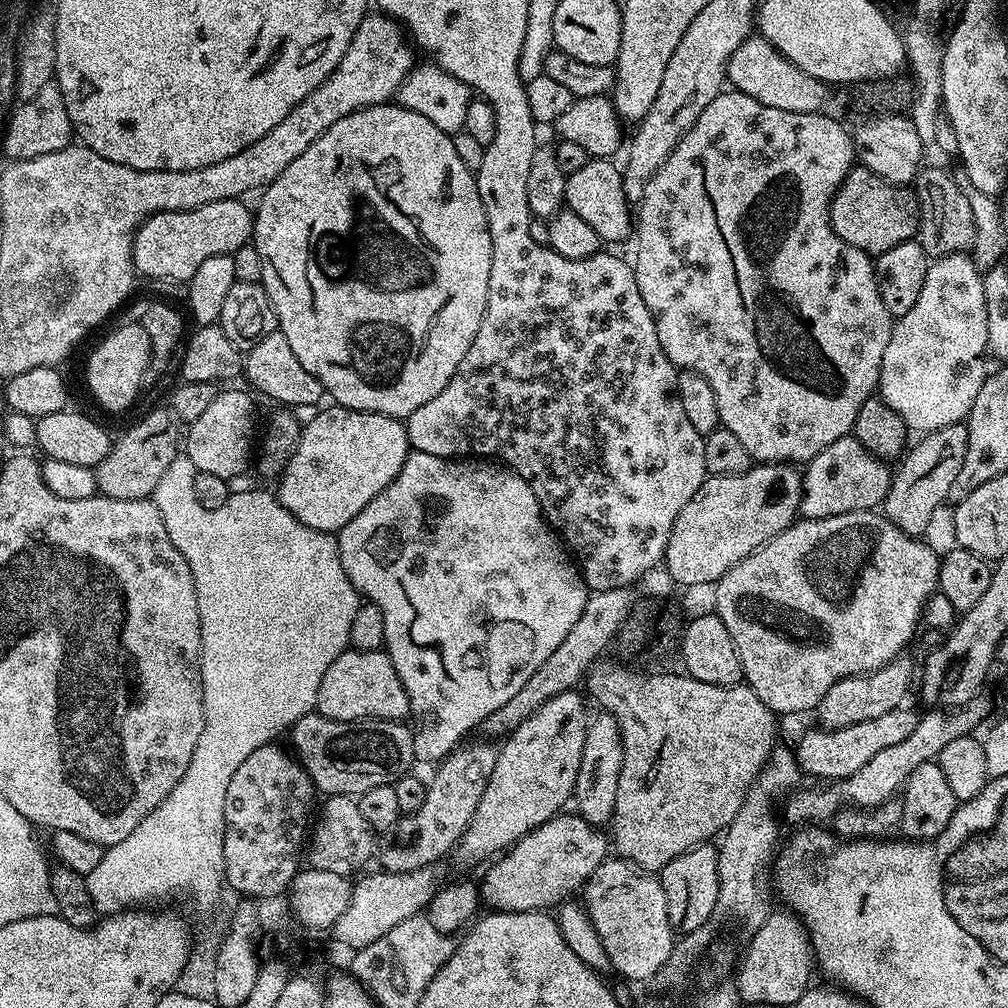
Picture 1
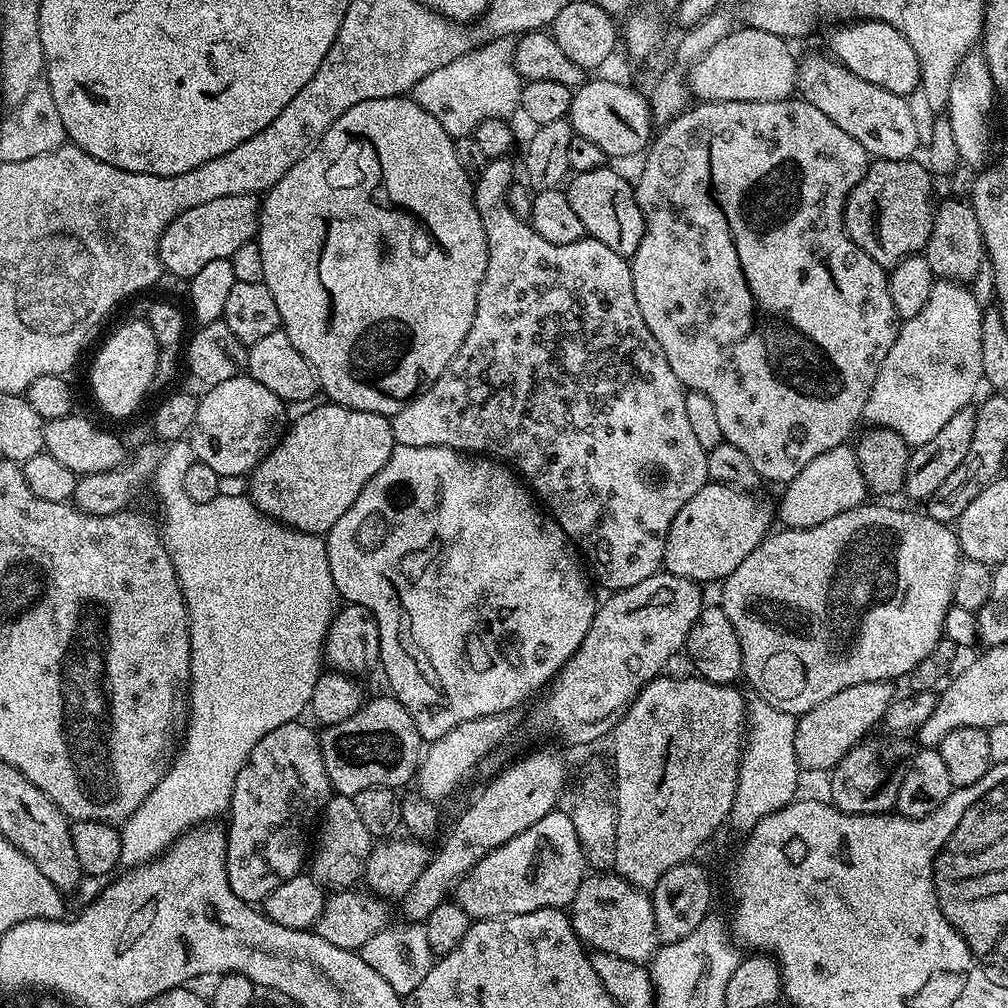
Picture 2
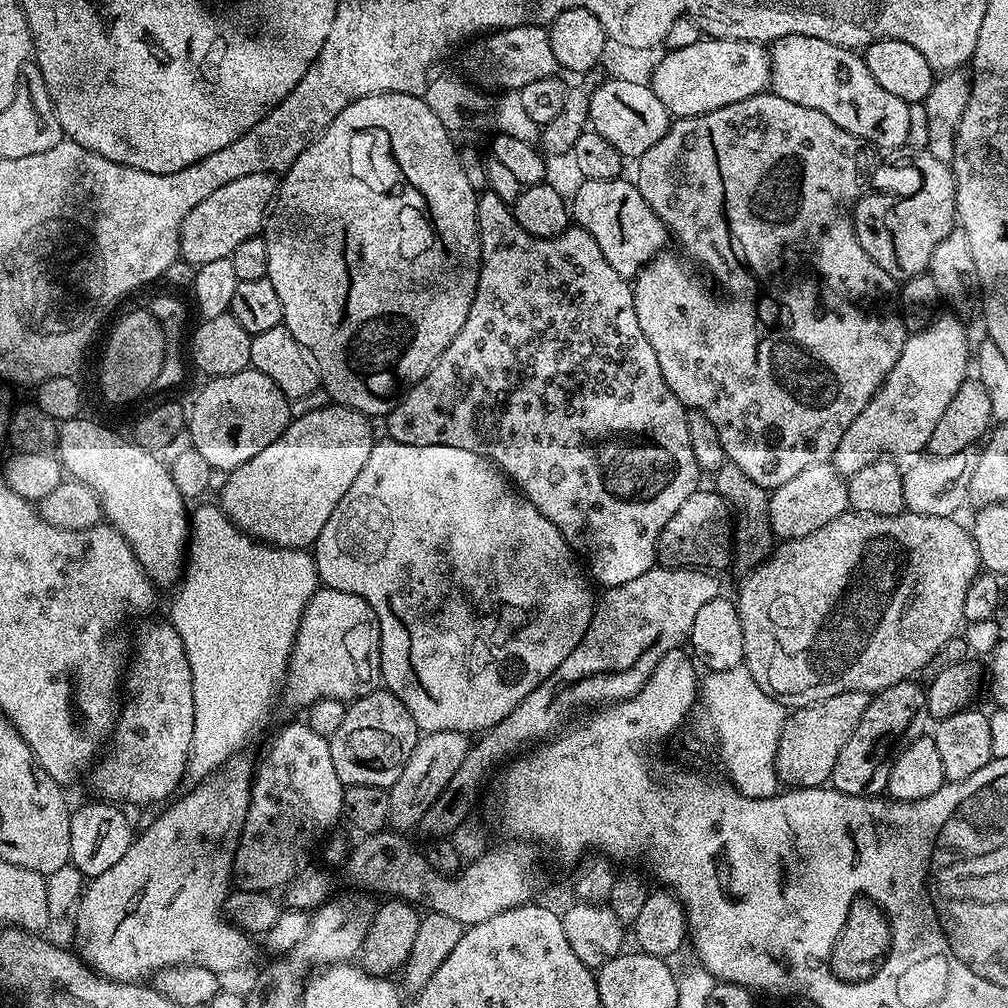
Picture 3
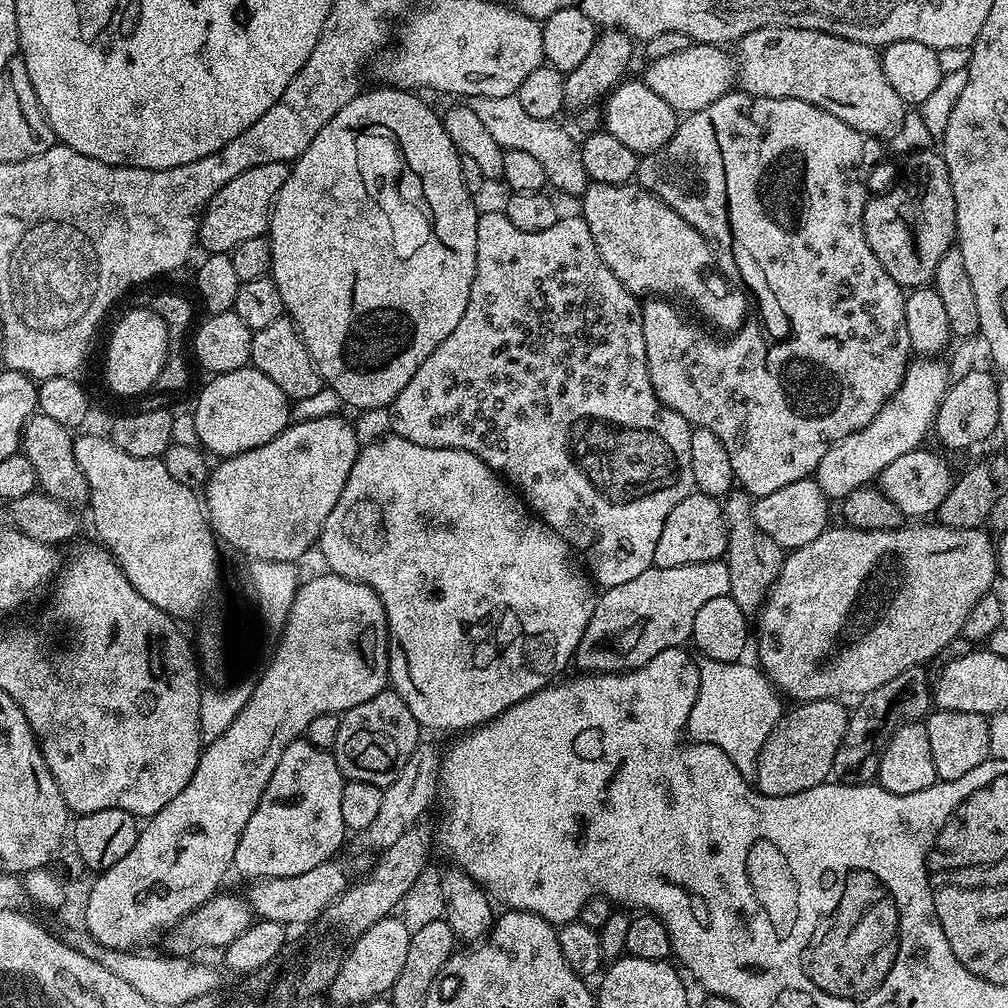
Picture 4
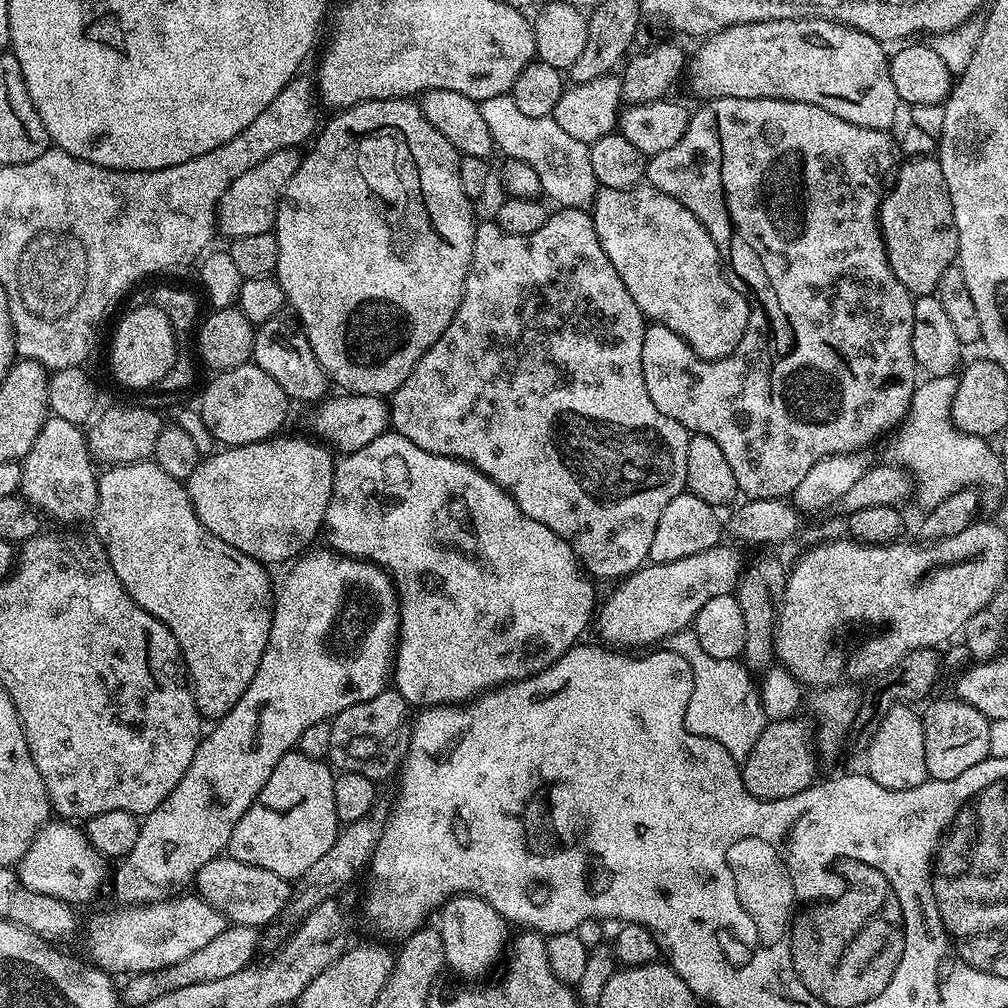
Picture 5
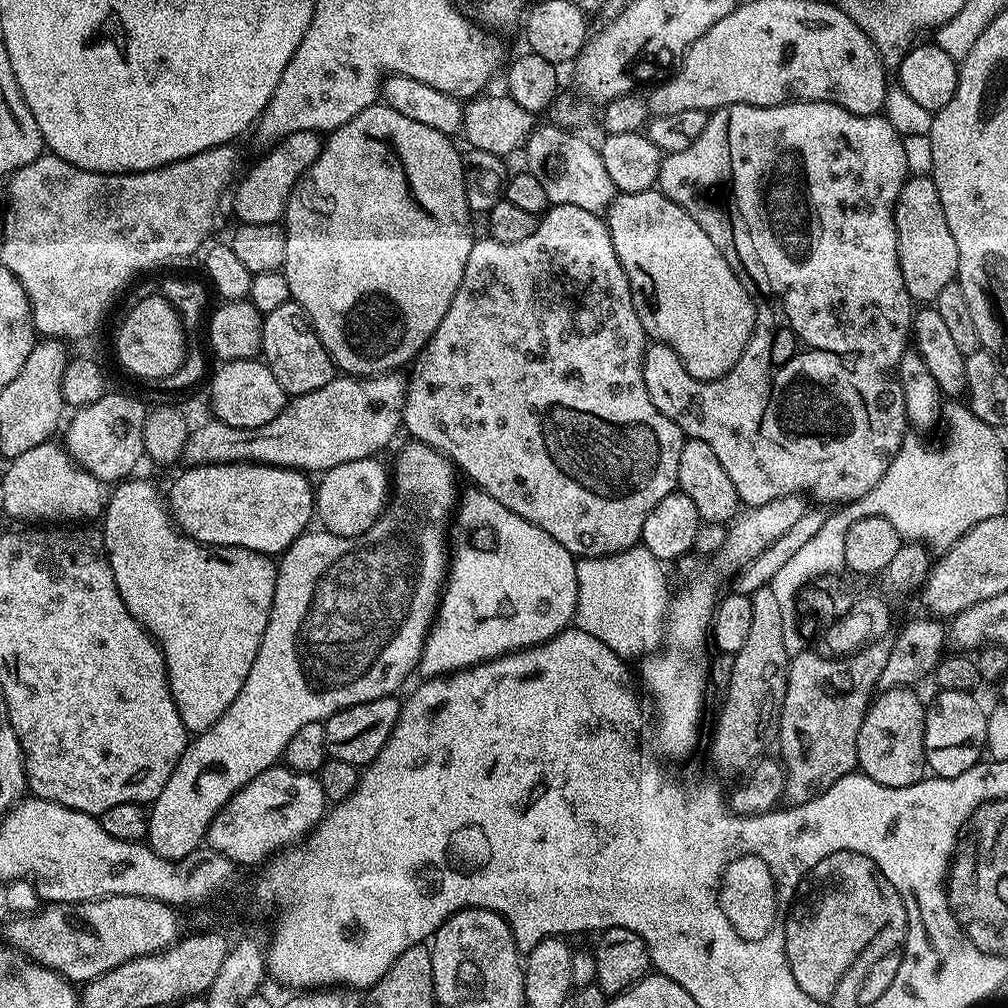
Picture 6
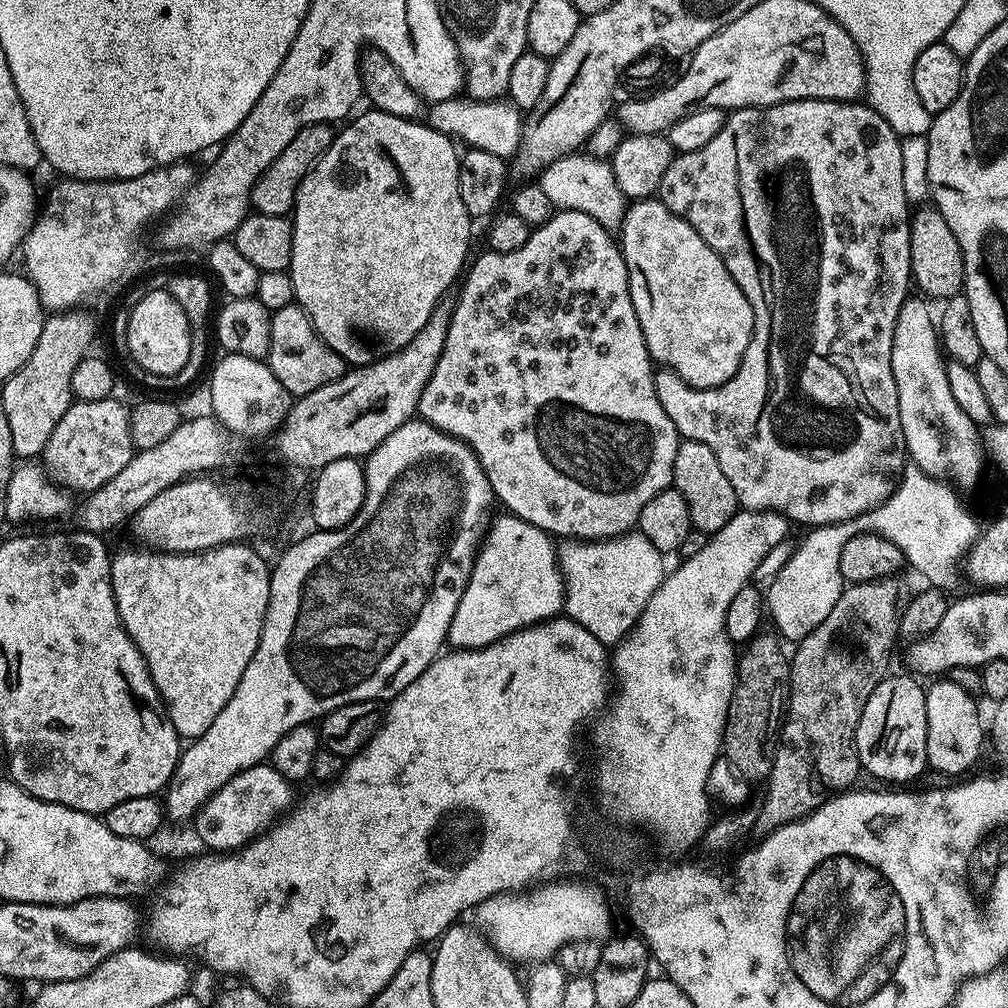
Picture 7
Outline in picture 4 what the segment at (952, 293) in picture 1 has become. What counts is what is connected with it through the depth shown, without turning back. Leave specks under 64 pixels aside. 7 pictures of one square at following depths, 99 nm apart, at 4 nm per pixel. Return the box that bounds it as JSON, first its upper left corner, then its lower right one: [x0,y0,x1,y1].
[814,358,950,502]

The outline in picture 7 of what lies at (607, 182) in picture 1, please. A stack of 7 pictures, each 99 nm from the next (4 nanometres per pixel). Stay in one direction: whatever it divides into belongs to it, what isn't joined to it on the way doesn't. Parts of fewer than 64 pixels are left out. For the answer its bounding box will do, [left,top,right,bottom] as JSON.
[618,198,754,388]

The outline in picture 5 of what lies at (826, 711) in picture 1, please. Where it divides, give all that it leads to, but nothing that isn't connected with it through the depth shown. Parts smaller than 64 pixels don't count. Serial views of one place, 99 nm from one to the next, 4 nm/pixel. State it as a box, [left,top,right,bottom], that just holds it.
[740,718,817,801]

